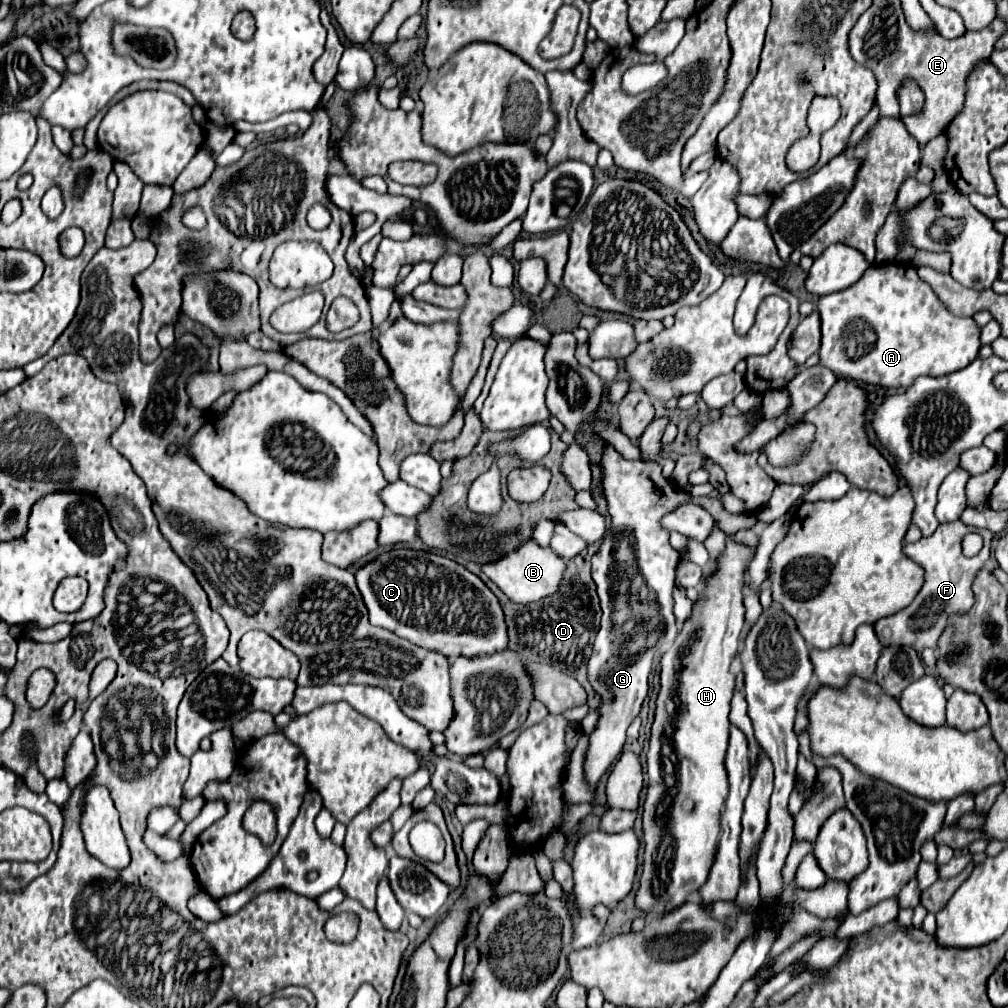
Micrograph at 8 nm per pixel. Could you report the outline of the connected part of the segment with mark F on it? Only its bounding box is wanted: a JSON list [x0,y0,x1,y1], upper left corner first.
[874,520,994,652]

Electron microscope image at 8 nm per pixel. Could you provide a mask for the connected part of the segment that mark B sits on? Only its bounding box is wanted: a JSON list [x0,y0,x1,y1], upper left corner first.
[482,540,564,604]

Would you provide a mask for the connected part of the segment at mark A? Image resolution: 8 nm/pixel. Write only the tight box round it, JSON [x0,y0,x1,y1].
[818,262,980,388]

